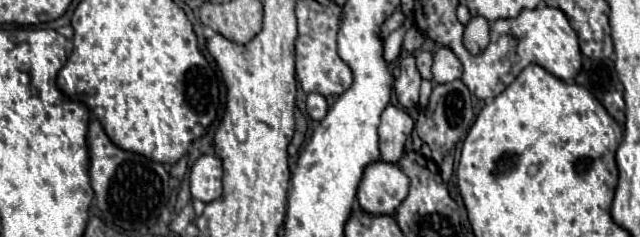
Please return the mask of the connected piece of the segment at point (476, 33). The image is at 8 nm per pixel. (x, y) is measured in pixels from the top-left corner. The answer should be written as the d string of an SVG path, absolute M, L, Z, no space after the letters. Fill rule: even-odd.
M473 17L465 25L465 47L469 53L479 55L489 43L489 23L485 17Z

